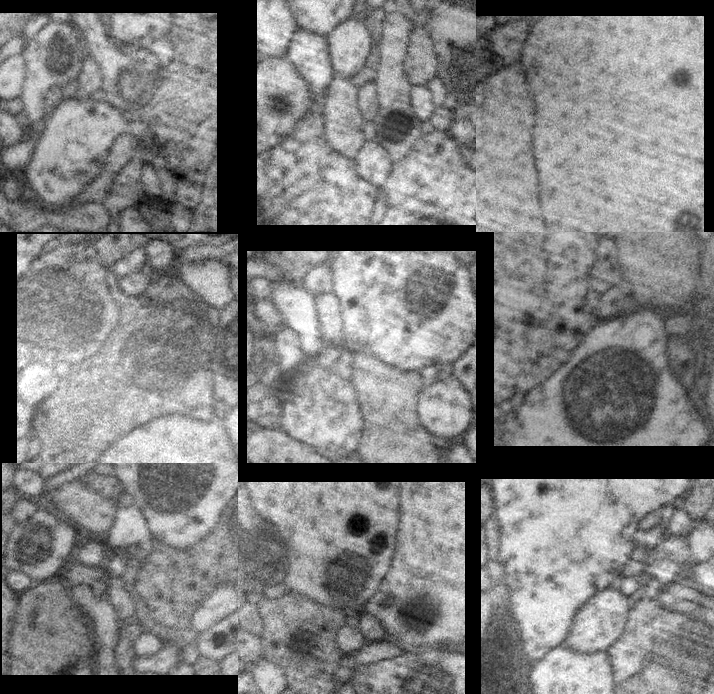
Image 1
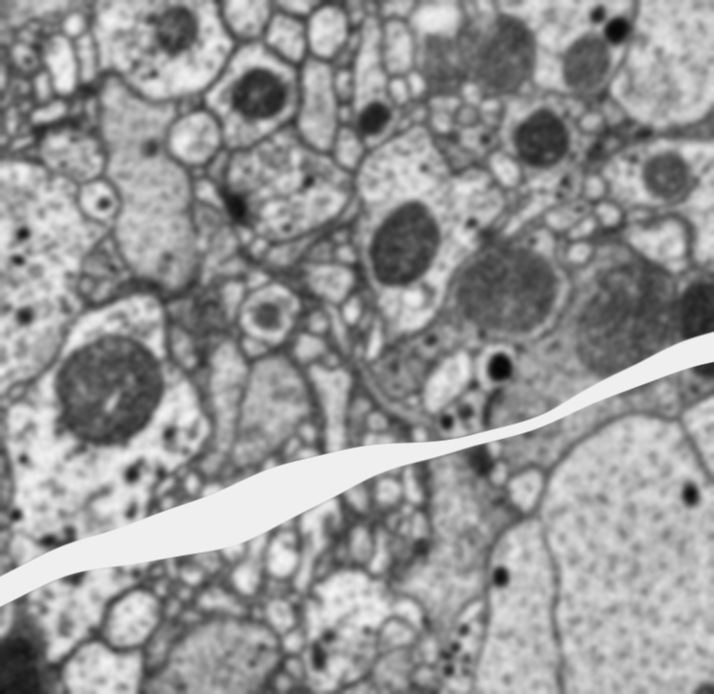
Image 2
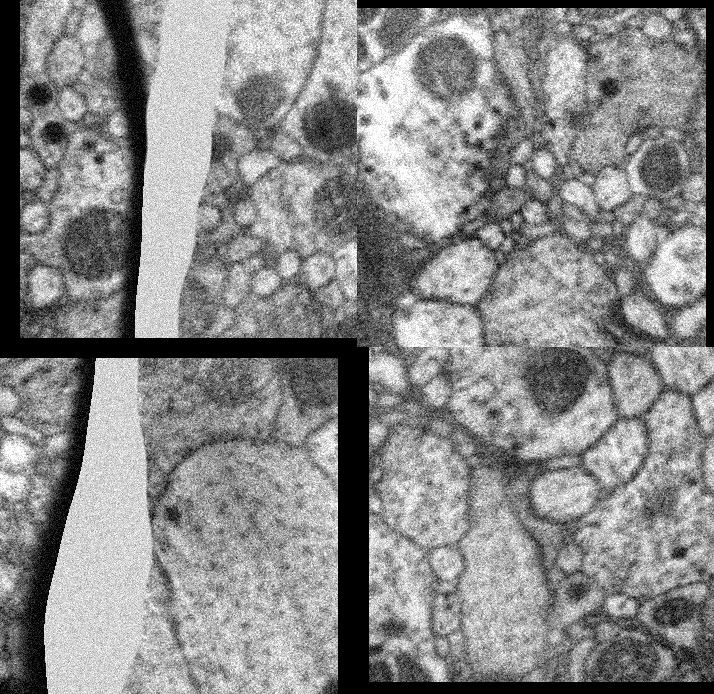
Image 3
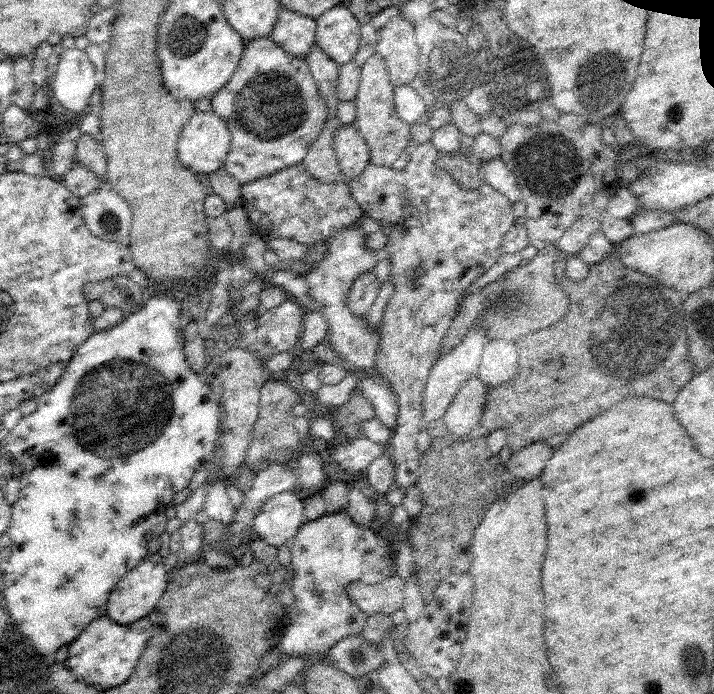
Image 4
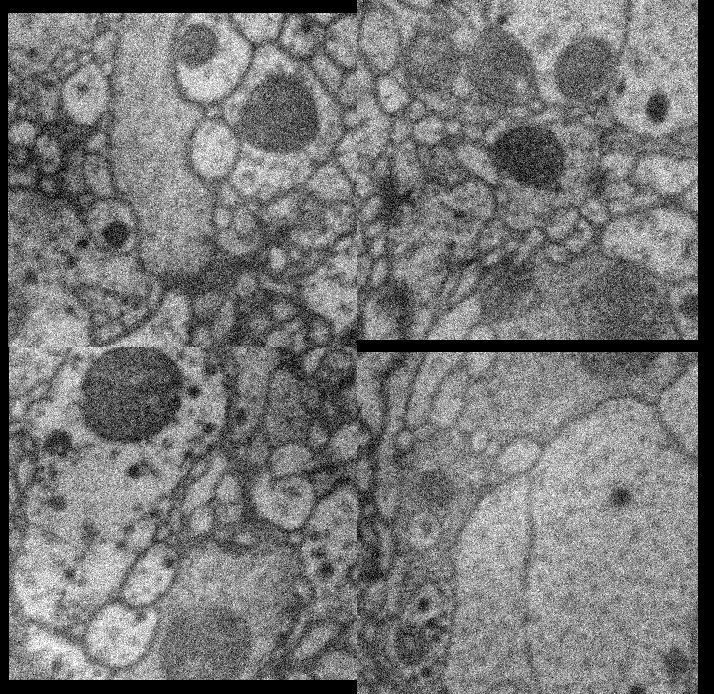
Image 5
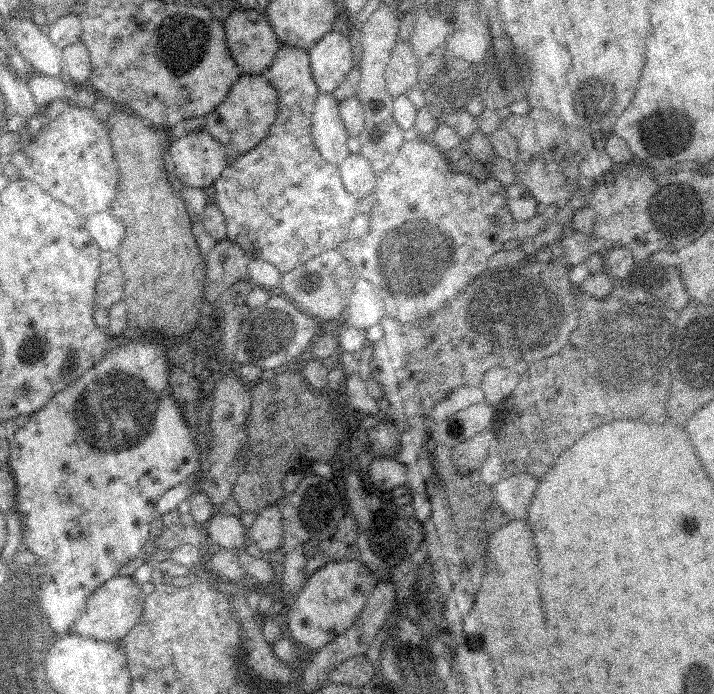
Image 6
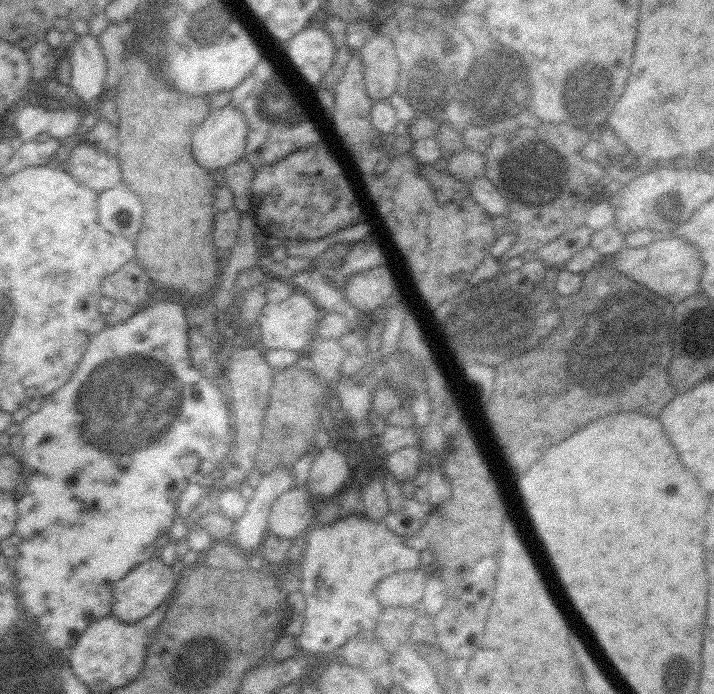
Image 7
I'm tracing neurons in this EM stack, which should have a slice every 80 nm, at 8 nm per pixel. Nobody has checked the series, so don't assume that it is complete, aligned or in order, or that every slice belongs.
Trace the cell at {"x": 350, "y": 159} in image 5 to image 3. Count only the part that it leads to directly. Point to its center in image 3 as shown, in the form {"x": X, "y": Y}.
{"x": 26, "y": 166}

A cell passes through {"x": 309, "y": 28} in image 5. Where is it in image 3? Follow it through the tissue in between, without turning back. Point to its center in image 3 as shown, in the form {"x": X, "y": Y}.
{"x": 656, "y": 534}

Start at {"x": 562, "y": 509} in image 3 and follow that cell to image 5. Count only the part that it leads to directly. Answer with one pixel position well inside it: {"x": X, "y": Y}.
{"x": 213, "y": 152}

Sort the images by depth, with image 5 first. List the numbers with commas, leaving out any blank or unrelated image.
5, 4, 7, 2, 1, 6, 3

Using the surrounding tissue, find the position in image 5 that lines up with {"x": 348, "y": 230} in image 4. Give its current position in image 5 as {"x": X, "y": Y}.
{"x": 355, "y": 243}

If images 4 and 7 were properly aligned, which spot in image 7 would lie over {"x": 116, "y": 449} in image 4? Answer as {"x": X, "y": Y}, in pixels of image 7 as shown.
{"x": 126, "y": 444}

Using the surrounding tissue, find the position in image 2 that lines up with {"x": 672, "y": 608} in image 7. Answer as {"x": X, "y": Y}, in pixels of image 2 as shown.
{"x": 700, "y": 633}

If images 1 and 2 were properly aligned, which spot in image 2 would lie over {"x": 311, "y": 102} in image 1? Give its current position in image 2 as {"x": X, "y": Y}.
{"x": 287, "y": 92}

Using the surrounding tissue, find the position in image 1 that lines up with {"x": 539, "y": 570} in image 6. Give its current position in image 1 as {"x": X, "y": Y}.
{"x": 529, "y": 123}

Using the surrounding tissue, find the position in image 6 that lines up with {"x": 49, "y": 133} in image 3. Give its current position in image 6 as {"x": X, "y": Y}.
{"x": 380, "y": 145}

